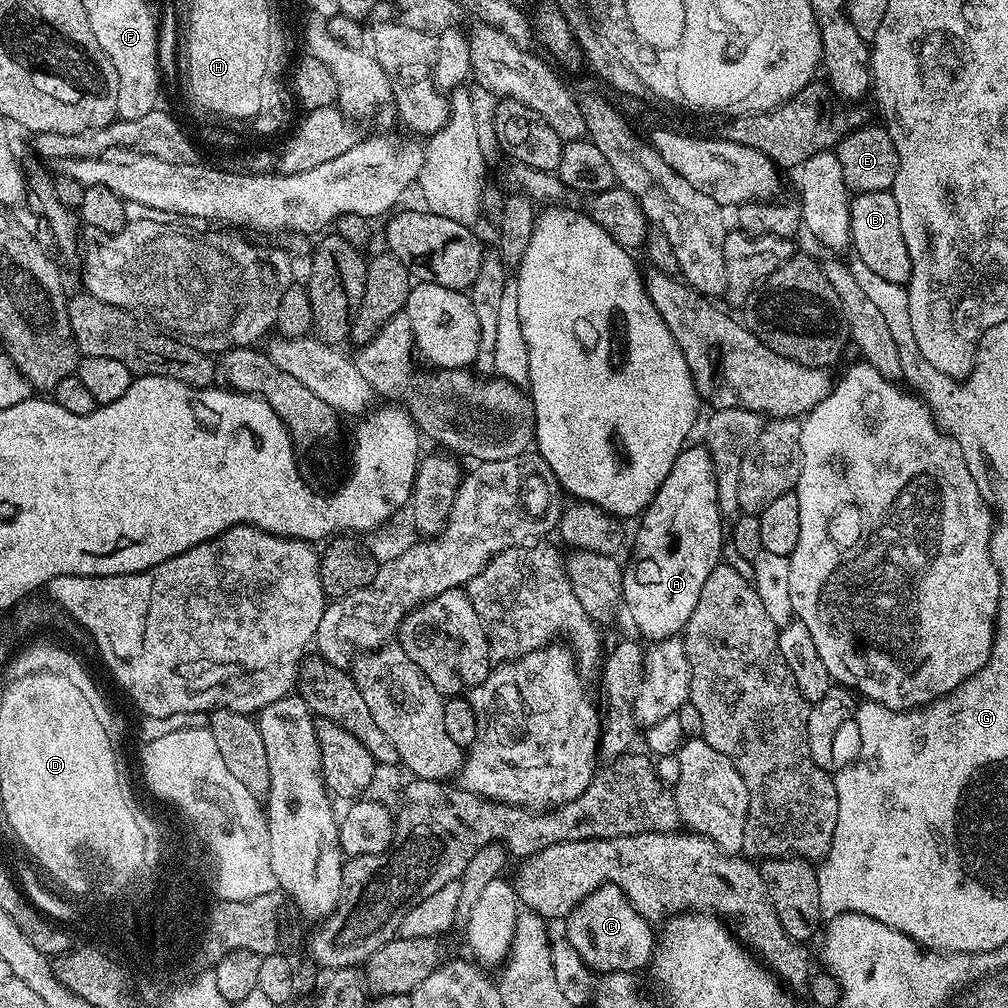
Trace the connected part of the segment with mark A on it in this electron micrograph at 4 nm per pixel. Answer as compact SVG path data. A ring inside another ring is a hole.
M686 446L678 454L666 482L639 517L641 532L632 544L632 557L624 568L623 607L636 628L649 641L680 636L710 570L721 563L720 551L726 548L726 524L716 503L716 475L707 447Z

